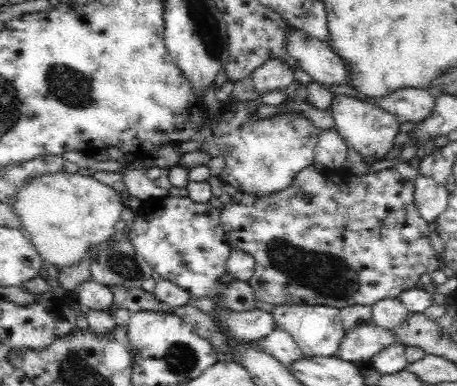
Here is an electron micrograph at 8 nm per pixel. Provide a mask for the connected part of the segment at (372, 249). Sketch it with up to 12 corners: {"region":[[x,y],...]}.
{"region":[[395,168],[301,171],[219,219],[273,305],[372,307],[440,269]]}

